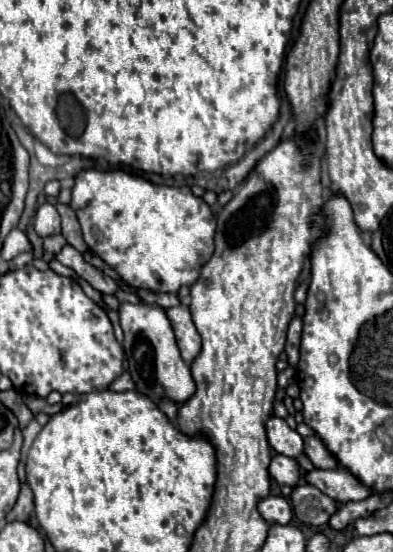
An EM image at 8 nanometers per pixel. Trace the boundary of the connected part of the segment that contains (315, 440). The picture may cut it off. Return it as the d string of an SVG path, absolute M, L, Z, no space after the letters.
M318 436L304 438L304 452L314 462L316 468L336 468L338 466L336 458L328 452L328 448L324 446L324 442Z

